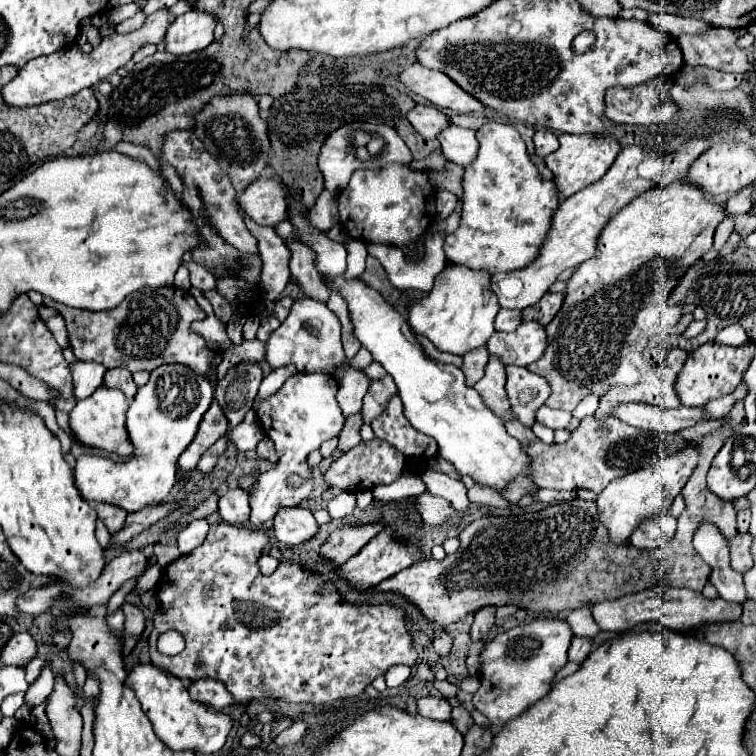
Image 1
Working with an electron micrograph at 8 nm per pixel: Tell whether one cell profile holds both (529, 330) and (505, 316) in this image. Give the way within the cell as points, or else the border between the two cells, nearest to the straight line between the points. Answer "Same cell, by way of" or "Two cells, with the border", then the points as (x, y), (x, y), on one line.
Two cells, with the border (496, 331), (513, 332), (522, 323), (522, 320)

